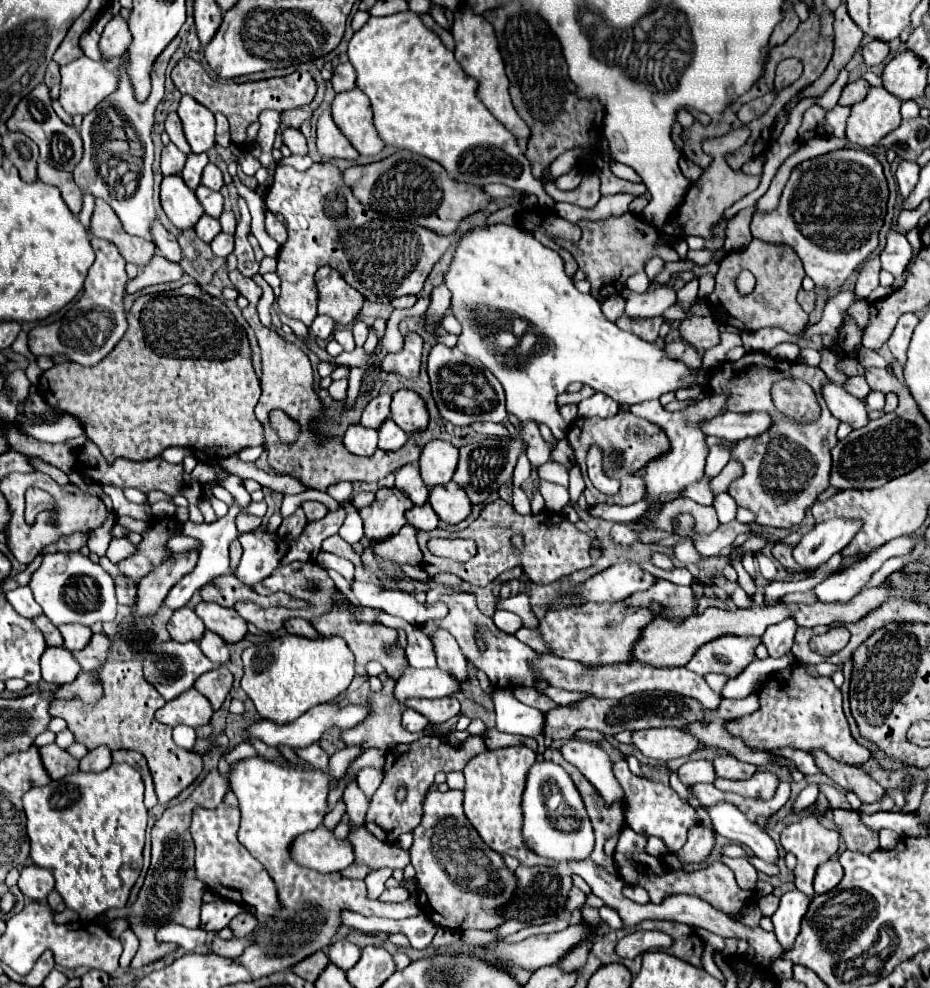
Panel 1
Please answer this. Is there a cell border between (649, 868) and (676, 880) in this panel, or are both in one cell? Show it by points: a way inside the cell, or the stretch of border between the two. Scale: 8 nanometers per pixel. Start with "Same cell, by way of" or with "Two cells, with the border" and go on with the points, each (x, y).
Same cell, by way of (659, 880)

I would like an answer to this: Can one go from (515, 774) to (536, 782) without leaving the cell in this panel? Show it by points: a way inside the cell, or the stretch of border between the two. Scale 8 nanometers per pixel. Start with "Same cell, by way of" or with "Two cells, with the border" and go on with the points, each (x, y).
Two cells, with the border (536, 762), (529, 769), (525, 792), (522, 798), (522, 814), (524, 817), (522, 836), (524, 844), (536, 856), (544, 857), (551, 861)

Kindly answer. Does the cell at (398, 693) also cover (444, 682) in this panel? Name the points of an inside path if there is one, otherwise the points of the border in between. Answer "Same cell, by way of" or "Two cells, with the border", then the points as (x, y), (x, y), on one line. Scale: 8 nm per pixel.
Same cell, by way of (426, 675)

